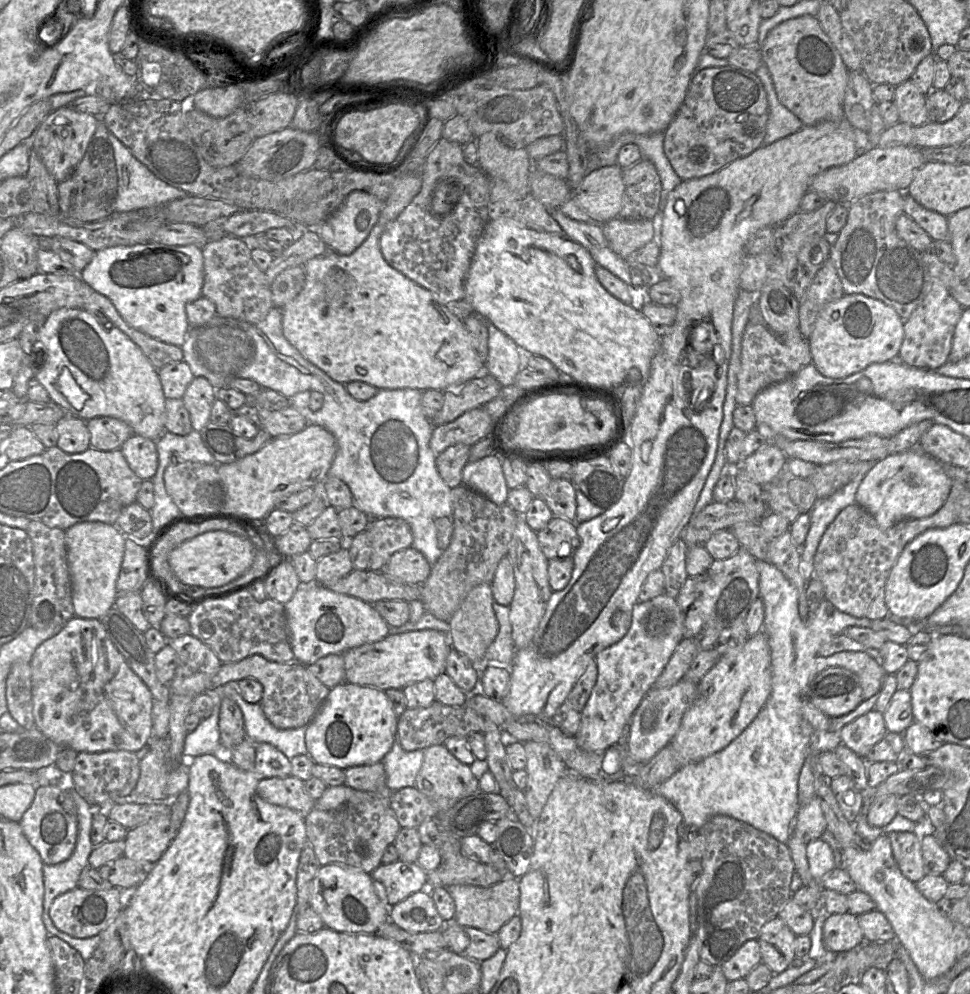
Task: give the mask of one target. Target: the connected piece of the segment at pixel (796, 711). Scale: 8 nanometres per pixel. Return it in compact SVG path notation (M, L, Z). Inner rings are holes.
M757 560L756 564L759 572L759 597L764 603L765 610L762 631L767 635L770 649L770 696L756 718L729 745L700 761L681 767L654 791L676 807L686 827L702 827L712 816L726 815L745 822L787 845L792 834L791 821L795 819L799 809L799 775L807 757L811 733L814 732L803 715L802 689L807 689L813 661L824 643L852 626L870 628L873 620L843 613L824 599L814 615L808 616L804 621L799 615L797 589L770 562Z

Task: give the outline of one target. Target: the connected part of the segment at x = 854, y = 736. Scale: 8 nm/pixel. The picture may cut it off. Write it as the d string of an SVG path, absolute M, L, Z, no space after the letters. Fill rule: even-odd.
M872 709L846 724L840 730L841 744L865 757L870 748L888 732L883 713Z

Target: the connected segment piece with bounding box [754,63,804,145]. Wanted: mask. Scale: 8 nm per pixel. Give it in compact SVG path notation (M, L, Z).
M761 63L754 73L763 84L769 106L769 120L763 145L769 145L802 129L802 121L778 100L767 66Z

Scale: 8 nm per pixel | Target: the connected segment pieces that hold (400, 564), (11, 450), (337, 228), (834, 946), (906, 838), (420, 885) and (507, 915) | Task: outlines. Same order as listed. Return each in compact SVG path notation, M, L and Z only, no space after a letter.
M409 547L395 552L381 572L392 581L406 584L424 584L432 570L425 556Z
M28 426L12 427L8 438L1 444L1 453L5 453L11 461L41 454L45 449Z
M361 190L352 191L317 230L325 244L336 253L353 253L378 222L384 202Z
M849 912L827 915L822 939L825 948L832 954L849 951L865 942L858 917Z
M896 831L887 836L894 860L902 875L916 884L925 876L920 843L921 833Z
M416 862L381 863L370 875L374 881L384 885L389 906L428 887L428 873Z
M505 877L490 887L472 885L451 885L445 887L455 903L453 921L461 926L480 929L491 934L497 934L500 928L512 917L518 915L519 882L514 877Z

